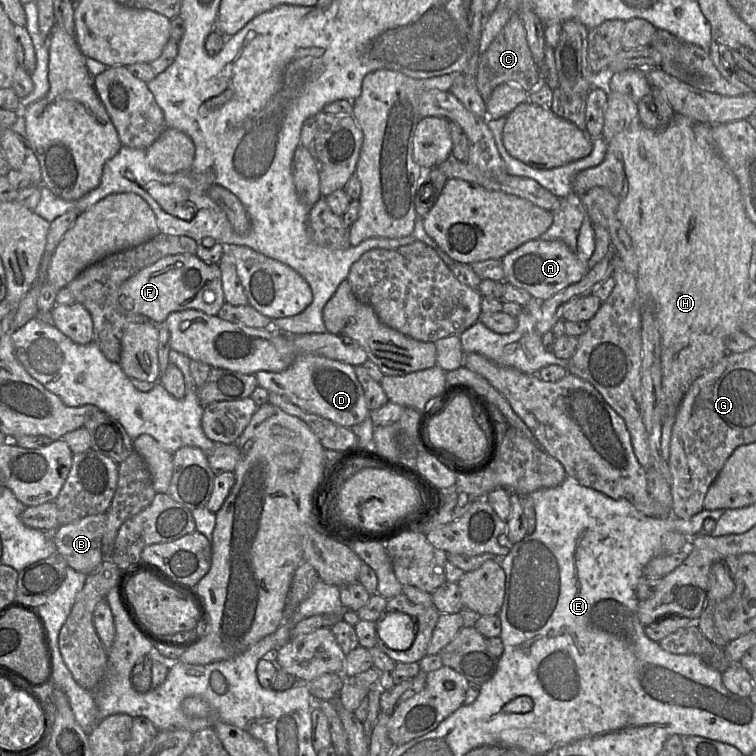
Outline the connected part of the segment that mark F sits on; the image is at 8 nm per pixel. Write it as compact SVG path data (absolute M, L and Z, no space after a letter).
M196 254L167 255L143 268L120 287L120 304L154 324L162 324L168 315L195 309L215 316L225 303L222 274L218 263L206 263Z

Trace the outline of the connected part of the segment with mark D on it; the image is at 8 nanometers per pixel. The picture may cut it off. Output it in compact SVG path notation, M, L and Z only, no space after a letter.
M298 354L284 371L258 371L254 376L259 387L282 395L303 411L318 415L341 427L351 428L369 416L354 367L343 362L319 355Z

